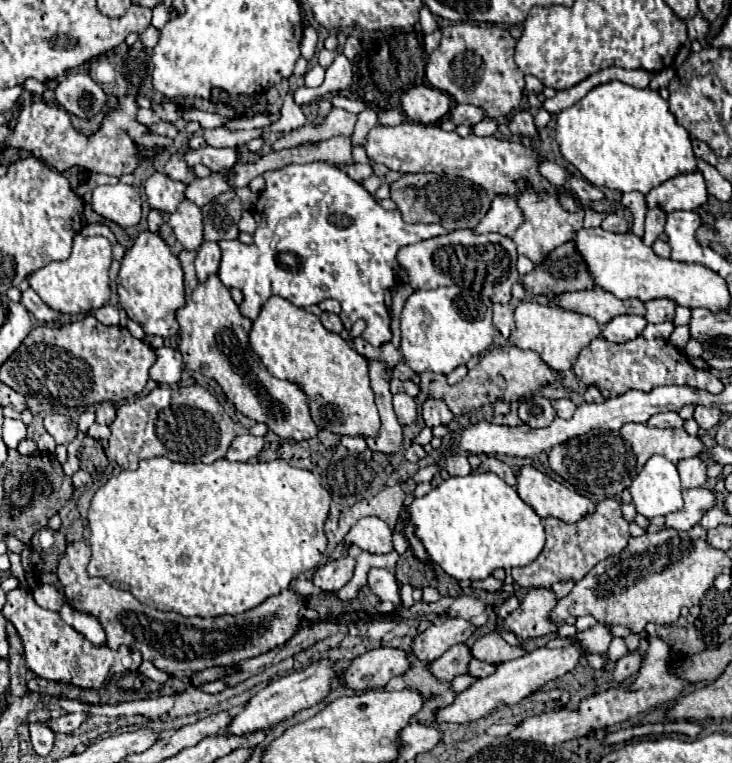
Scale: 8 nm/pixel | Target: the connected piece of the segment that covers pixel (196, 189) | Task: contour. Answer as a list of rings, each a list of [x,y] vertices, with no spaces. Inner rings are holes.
[[[218,173],[206,177],[206,179],[194,179],[188,187],[186,187],[186,197],[190,201],[194,201],[196,205],[204,207],[208,201],[212,201],[214,197],[218,197],[220,193],[228,191],[230,185],[224,181],[224,177]]]

